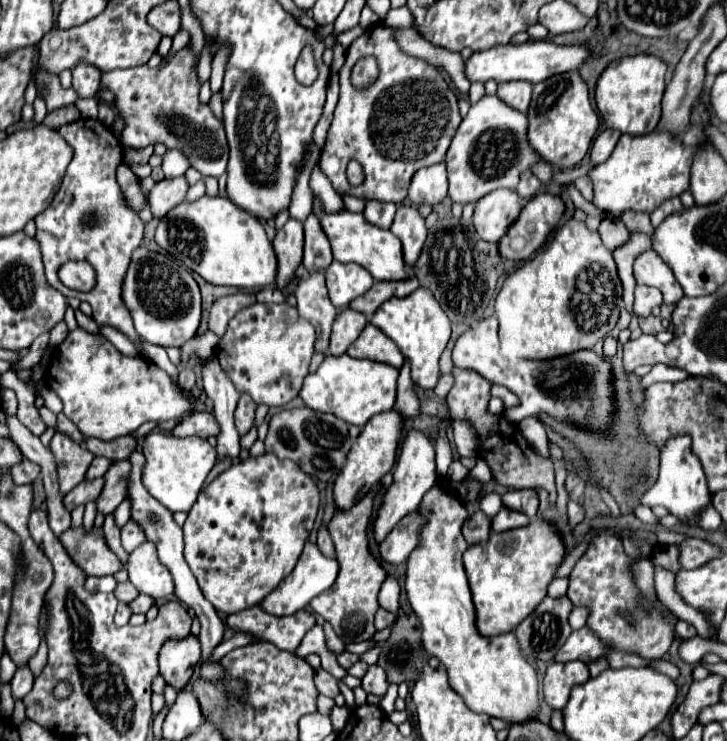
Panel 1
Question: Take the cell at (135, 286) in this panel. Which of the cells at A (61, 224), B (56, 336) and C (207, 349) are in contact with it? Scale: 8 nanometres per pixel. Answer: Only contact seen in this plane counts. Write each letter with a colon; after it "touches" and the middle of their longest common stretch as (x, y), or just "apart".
A: touches (122, 298)
B: apart
C: touches (187, 340)

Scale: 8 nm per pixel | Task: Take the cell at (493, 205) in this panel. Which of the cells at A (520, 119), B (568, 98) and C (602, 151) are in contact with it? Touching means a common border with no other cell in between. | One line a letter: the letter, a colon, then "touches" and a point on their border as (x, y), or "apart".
A: touches (493, 191)
B: apart
C: apart

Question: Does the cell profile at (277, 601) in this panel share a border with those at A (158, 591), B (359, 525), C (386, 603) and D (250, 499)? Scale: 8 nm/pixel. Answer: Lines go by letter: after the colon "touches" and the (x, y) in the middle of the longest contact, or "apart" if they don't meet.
A: apart
B: touches (331, 585)
C: apart
D: touches (287, 575)

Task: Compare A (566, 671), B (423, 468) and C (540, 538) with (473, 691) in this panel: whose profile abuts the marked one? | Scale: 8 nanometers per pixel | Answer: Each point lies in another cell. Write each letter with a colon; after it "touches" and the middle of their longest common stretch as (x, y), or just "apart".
A: touches (540, 691)
B: touches (426, 493)
C: touches (473, 601)

